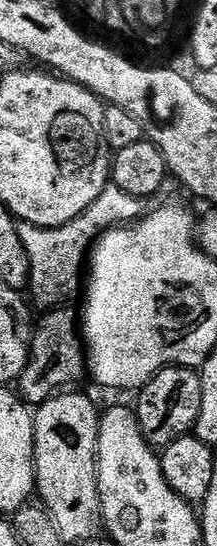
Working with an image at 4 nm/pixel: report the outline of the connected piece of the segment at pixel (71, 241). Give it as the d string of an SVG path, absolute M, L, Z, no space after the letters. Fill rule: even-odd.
M109 183L101 195L97 195L97 203L89 207L77 219L65 223L61 227L42 229L24 221L18 222L21 243L25 243L25 251L29 251L29 297L44 310L50 311L62 306L75 292L80 292L79 276L84 276L85 262L88 260L92 245L106 229L113 229L120 223L130 223L142 218L144 202L133 195L125 195L121 187Z

